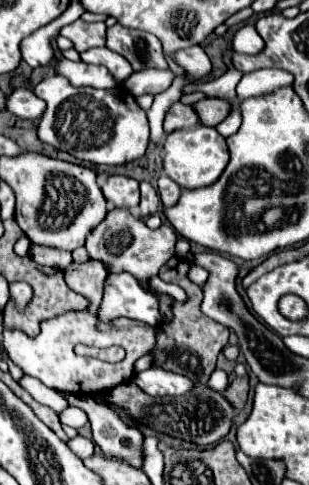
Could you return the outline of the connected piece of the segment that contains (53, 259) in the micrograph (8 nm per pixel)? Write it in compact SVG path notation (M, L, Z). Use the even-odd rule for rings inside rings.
M31 245L29 254L37 263L49 265L49 267L57 267L57 269L65 269L69 263L73 263L71 253L51 247Z

